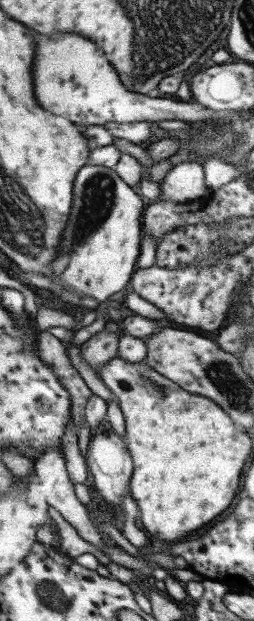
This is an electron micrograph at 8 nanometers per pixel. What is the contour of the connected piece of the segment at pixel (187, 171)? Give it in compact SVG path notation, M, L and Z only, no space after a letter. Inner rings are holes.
M188 161L177 164L164 175L159 183L163 201L179 201L202 199L206 194L204 169L197 161Z

